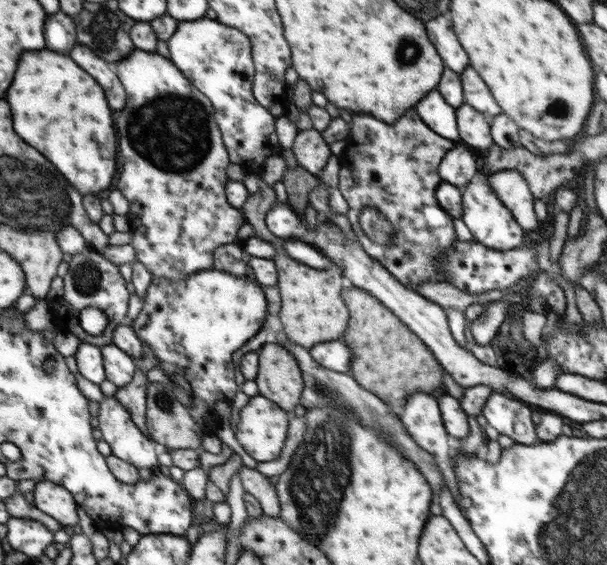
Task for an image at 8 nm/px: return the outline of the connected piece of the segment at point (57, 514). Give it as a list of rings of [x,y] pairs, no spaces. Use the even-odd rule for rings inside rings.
[[[43,480],[33,488],[35,507],[55,518],[62,526],[74,526],[77,519],[76,499],[62,485]]]

